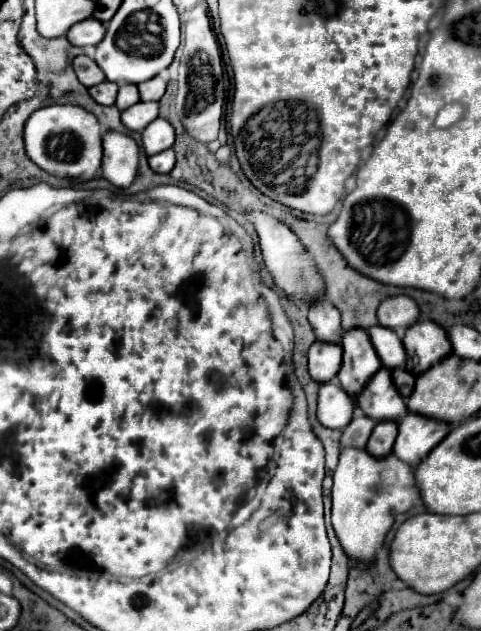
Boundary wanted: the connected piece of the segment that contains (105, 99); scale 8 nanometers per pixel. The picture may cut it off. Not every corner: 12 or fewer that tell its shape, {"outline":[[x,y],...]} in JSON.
{"outline":[[104,81],[88,89],[100,105],[114,105],[118,85]]}

